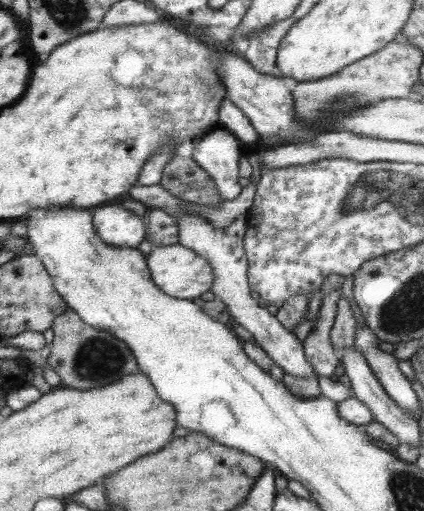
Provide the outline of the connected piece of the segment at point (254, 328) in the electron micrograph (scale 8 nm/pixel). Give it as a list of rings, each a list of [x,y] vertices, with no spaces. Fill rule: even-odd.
[[[182,211],[182,215],[178,215],[175,219],[176,225],[179,226],[177,245],[186,246],[187,249],[199,254],[210,263],[215,275],[211,291],[226,305],[233,321],[252,334],[253,341],[282,369],[283,373],[288,373],[292,377],[316,378],[317,373],[312,370],[312,366],[304,358],[301,342],[290,331],[282,327],[282,324],[266,308],[259,307],[257,301],[250,296],[251,289],[246,275],[247,258],[243,251],[246,214],[236,216],[230,225],[222,229],[214,229],[208,221],[188,211]]]

